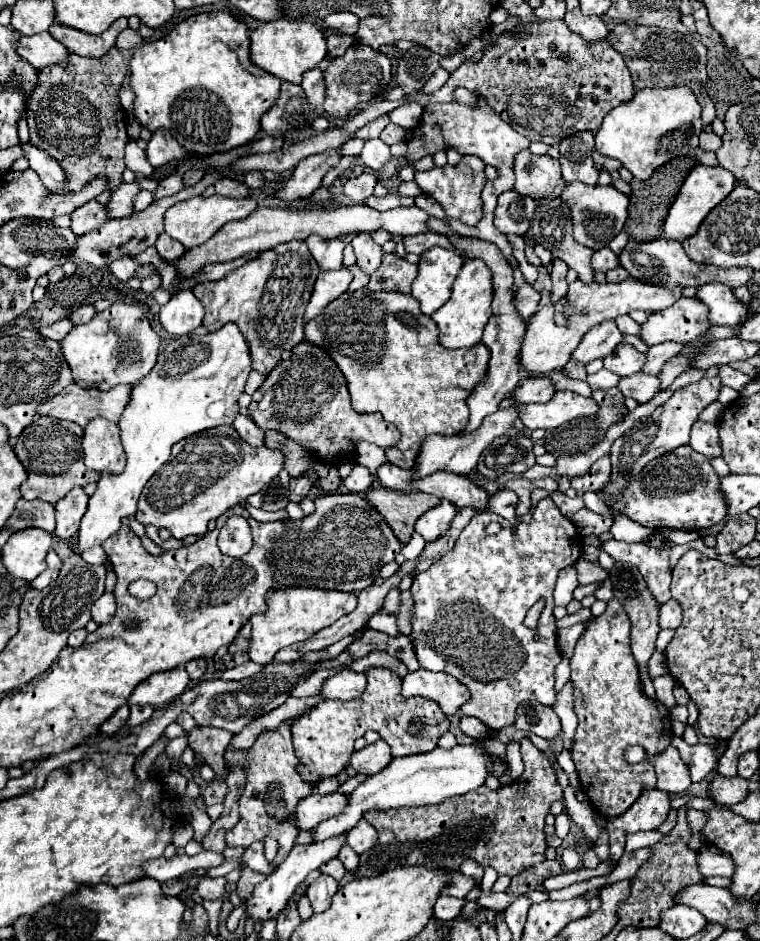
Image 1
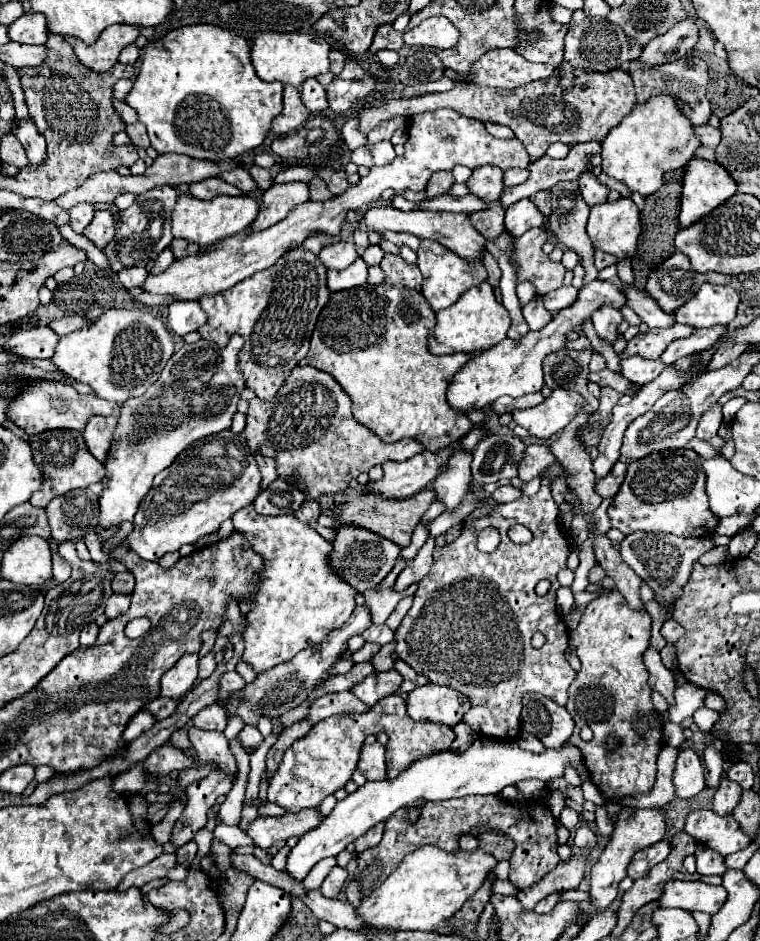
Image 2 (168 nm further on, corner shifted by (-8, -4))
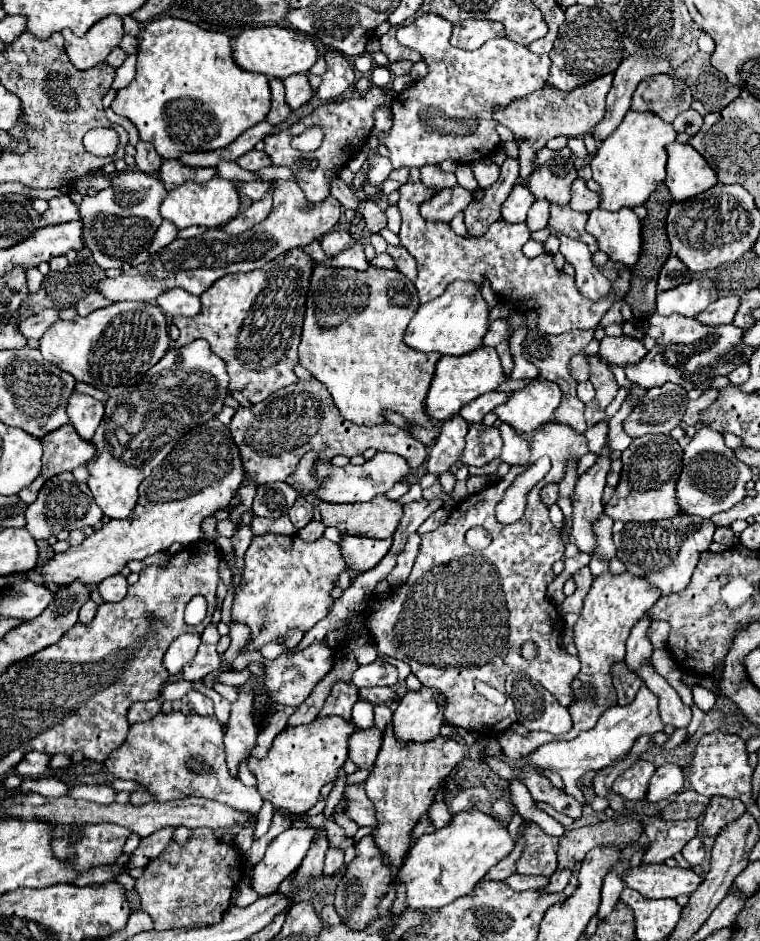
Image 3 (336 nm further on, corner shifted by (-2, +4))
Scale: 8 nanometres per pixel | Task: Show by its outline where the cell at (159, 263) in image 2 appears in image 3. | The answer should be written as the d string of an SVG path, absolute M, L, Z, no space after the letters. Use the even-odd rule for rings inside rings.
M163 221L161 223L161 227L157 229L157 233L155 233L155 237L153 237L153 243L151 243L151 253L155 253L155 251L159 251L159 249L163 249L163 247L167 247L175 237L177 237L177 227L173 225L173 223L167 223L167 221Z

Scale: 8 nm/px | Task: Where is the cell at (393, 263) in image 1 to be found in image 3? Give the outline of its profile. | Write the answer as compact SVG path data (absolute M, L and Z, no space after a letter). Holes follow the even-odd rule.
M389 245L389 247L387 247L387 253L395 259L397 269L399 269L405 277L409 277L411 281L417 279L417 263L415 263L415 259L409 255L409 251L405 251L401 245L399 245L399 247Z

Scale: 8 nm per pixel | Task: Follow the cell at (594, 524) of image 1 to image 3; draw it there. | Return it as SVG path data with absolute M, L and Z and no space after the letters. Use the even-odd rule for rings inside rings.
M643 435L639 439L633 439L633 443L623 451L621 459L623 459L623 471L621 471L619 485L615 487L613 497L605 505L605 513L613 521L623 521L623 523L627 523L627 521L659 521L659 519L671 519L671 517L683 513L683 511L679 511L679 501L675 495L677 479L679 479L681 469L683 469L683 449L673 437L669 437L669 435Z

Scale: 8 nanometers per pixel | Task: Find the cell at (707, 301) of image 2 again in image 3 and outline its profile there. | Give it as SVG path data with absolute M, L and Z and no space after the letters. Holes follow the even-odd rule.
M701 277L675 287L671 291L663 291L657 295L657 313L659 315L673 315L679 313L683 317L693 317L705 311L711 303L719 299L717 287L711 279Z

